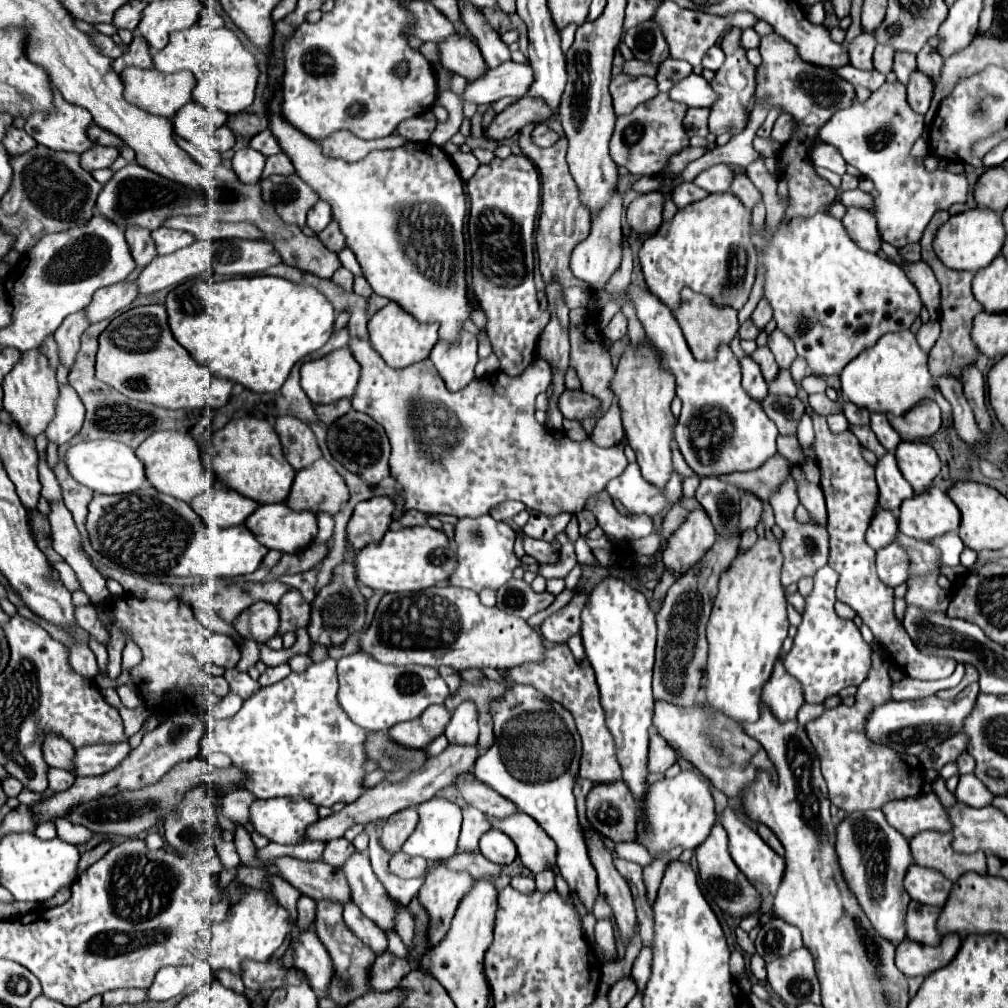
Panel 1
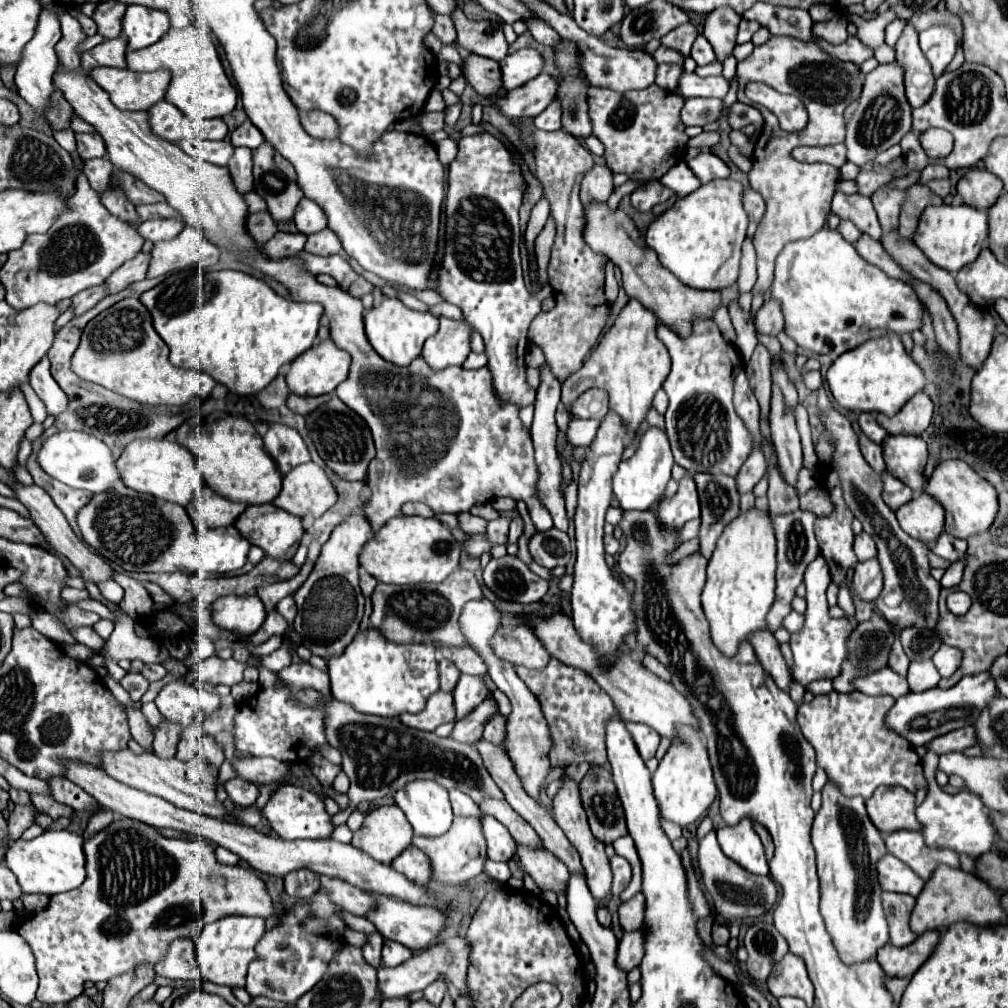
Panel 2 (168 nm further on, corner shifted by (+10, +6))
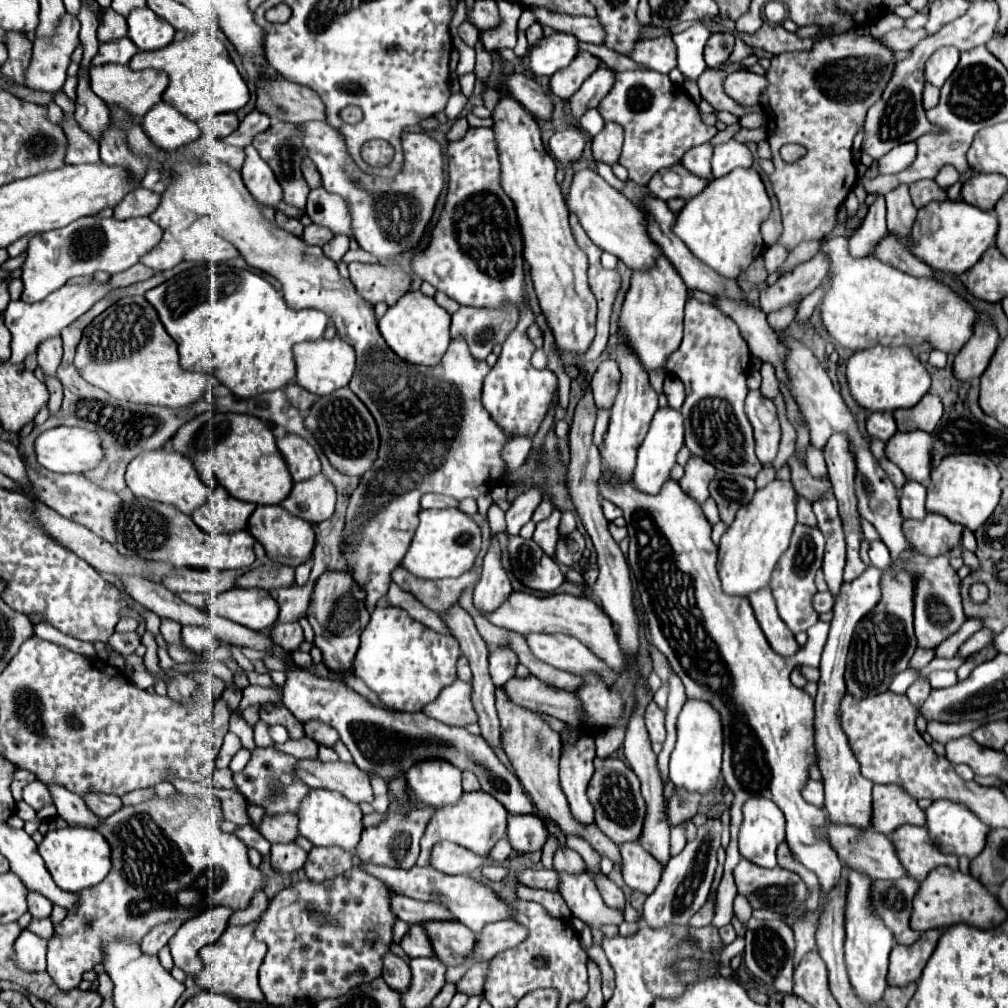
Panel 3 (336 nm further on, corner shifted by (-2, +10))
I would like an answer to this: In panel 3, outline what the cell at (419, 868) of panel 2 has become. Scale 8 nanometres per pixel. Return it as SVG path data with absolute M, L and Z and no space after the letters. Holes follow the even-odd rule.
M440 841L432 849L432 867L448 875L472 875L488 861L488 855L472 853L452 841Z

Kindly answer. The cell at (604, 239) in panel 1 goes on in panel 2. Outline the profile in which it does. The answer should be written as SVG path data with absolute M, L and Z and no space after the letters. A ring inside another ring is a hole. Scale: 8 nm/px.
M594 165L592 173L586 173L580 189L580 201L584 207L590 207L592 203L606 203L608 197L614 191L612 183L612 171L608 167Z

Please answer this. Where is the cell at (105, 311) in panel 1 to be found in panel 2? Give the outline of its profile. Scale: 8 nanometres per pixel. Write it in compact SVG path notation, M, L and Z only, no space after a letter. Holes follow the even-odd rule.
M138 253L132 261L126 261L106 279L106 295L116 295L128 285L142 281L146 277L146 265L150 261L150 253Z

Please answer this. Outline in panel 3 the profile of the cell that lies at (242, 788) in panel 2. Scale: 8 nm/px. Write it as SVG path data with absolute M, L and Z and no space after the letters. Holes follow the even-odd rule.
M256 747L252 751L252 757L248 765L234 773L234 785L236 791L246 799L248 805L260 805L266 815L276 815L276 813L298 813L302 799L310 793L310 787L304 785L304 781L298 781L294 767L298 765L298 759L282 753L274 747Z

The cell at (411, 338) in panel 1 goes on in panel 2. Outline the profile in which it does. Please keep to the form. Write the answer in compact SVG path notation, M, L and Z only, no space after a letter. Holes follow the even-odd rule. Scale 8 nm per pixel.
M384 299L380 305L374 305L370 311L364 313L364 325L366 325L366 337L370 345L376 349L376 353L394 363L394 365L408 365L412 359L416 359L422 353L424 341L438 331L438 319L432 313L422 313L408 309L400 299Z

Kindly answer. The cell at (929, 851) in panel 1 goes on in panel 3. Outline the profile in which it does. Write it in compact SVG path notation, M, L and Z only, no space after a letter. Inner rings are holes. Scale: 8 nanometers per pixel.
M902 825L892 833L892 841L898 853L900 865L904 867L906 875L916 881L924 881L926 875L938 865L946 865L950 869L958 867L958 857L940 853L930 841L926 827Z

